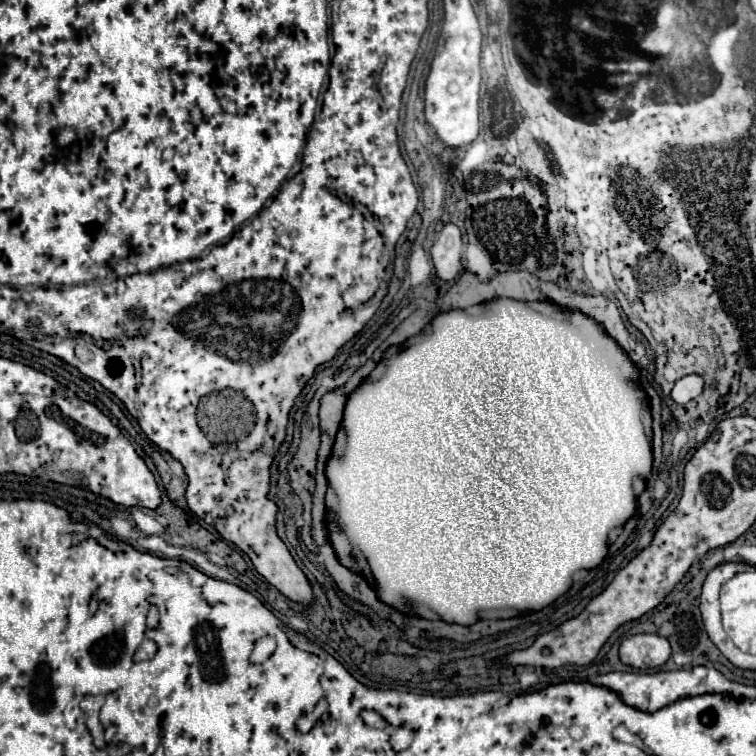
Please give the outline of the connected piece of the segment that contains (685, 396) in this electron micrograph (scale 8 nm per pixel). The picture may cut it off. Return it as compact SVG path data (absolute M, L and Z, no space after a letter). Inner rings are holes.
M692 373L692 375L686 375L680 381L676 381L676 385L672 389L672 399L676 403L688 403L694 397L698 397L702 393L702 389L704 389L704 377Z

